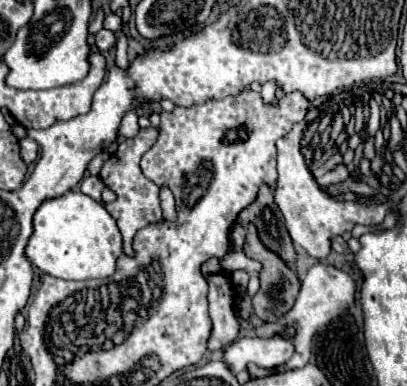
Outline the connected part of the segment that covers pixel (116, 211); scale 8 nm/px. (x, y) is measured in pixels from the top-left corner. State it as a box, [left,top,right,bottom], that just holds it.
[100,127,164,255]

